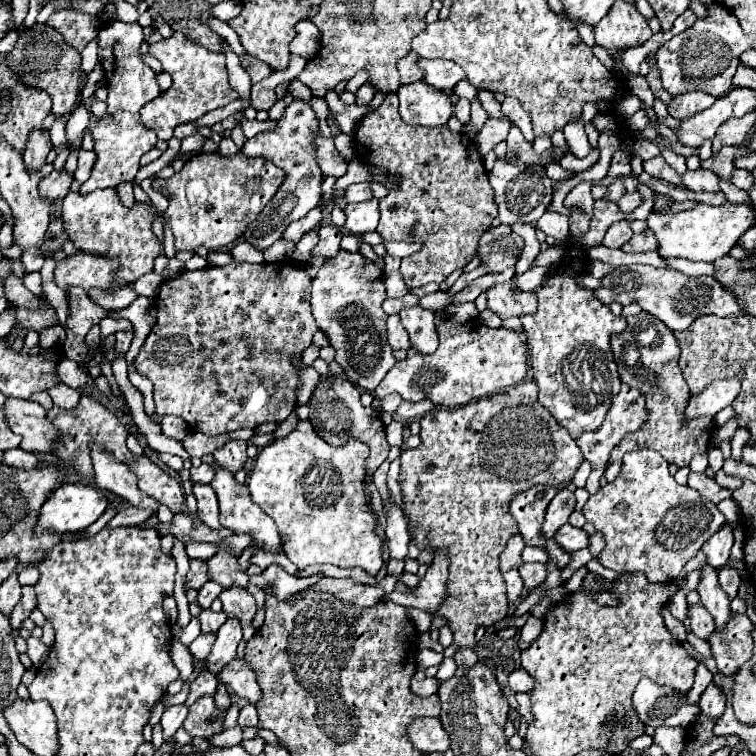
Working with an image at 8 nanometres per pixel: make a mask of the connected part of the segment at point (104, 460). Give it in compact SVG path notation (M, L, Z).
M94 445L92 461L94 461L94 471L96 471L96 485L100 489L106 489L122 497L134 507L152 509L154 513L158 511L160 507L158 501L154 501L152 497L148 497L146 493L138 489L134 475L126 469L126 465L122 465L120 461L114 461L108 453L104 453L104 449L98 449L98 445Z

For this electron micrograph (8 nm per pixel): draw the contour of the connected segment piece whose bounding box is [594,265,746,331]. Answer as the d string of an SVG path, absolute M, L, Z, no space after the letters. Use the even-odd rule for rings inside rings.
M620 265L608 275L600 279L600 287L594 289L594 297L598 297L600 303L610 305L610 303L620 303L620 305L630 305L638 303L646 313L662 319L666 327L672 331L684 331L694 319L700 315L746 315L742 303L738 297L722 285L712 279L712 277L688 277L676 269L656 269L650 265Z

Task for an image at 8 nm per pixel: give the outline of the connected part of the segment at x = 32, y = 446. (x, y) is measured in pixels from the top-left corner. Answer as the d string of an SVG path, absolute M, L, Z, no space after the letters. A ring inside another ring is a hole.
M8 397L4 403L4 415L10 429L22 435L20 447L32 453L50 453L52 443L58 437L46 421L46 409L30 399Z

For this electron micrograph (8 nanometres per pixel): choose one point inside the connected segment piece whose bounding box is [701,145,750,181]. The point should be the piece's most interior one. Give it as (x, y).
(723, 163)

